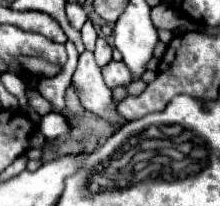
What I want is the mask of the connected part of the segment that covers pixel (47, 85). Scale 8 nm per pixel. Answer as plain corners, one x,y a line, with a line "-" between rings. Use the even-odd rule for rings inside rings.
66,43
66,53
68,53
68,61
64,65
64,71
56,77
42,77
38,81
38,91
42,97
46,97
58,111
62,111
66,107
66,101
64,101
64,93
66,89
70,87
70,81
72,81
72,75
74,75
74,69
76,69
76,63
78,63
78,51
74,47
74,43

